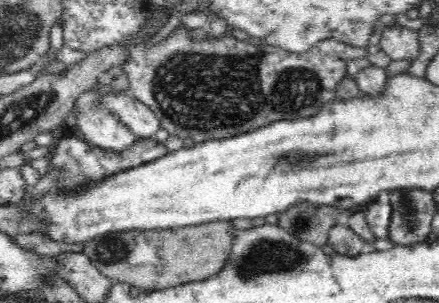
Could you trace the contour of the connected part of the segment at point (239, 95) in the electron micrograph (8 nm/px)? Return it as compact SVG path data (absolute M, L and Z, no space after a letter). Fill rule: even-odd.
M182 23L170 37L149 47L147 41L155 34L145 36L139 45L128 49L131 63L131 79L128 81L135 91L131 95L153 110L161 122L161 128L165 128L169 135L177 135L183 140L190 137L197 144L255 131L275 121L317 115L325 103L338 99L336 89L347 74L347 61L367 57L365 49L348 47L336 39L325 39L313 49L297 54L277 46L255 46L248 38L231 30L222 36L208 34L205 39L195 41Z

